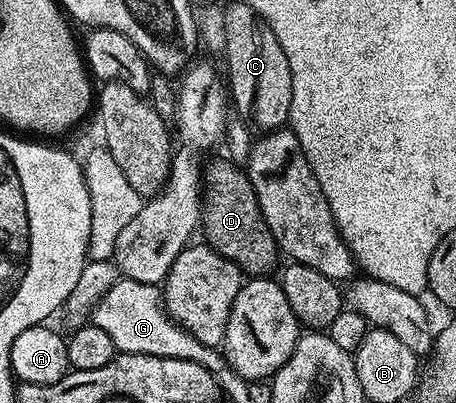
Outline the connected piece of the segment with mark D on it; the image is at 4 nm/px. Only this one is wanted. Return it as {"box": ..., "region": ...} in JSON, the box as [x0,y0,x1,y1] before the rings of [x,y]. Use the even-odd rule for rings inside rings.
{"box":[201,162,277,273],"region":[[[230,162],[213,165],[210,163],[205,170],[205,185],[202,194],[201,232],[207,235],[205,240],[209,247],[217,254],[229,258],[229,262],[236,264],[244,273],[266,273],[263,271],[274,262],[275,256],[277,257],[277,245],[269,226],[265,222],[265,218],[261,214],[259,203],[257,202],[257,194],[253,190],[251,180],[247,177],[246,171]]]}

